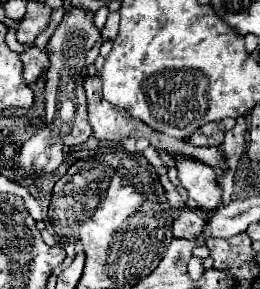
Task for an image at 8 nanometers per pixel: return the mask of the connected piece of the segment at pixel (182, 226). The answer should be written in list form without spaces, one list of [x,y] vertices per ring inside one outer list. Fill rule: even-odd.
[[[180,210],[180,218],[174,222],[174,236],[176,238],[188,238],[194,240],[200,236],[206,220],[200,218],[198,212],[192,210]]]

